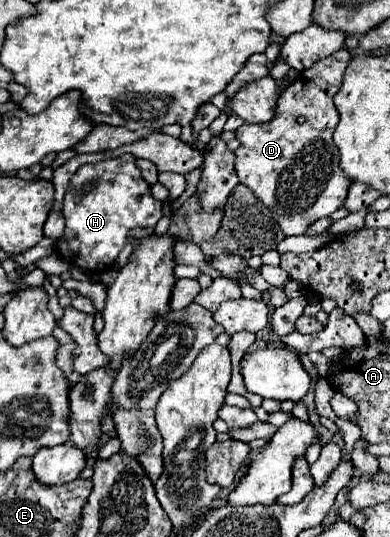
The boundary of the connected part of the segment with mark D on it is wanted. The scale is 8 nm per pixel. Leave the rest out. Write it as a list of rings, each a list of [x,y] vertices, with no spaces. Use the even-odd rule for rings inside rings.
[[[341,49],[301,71],[283,91],[283,99],[279,99],[279,117],[275,121],[263,125],[245,123],[237,129],[241,147],[235,151],[235,171],[239,181],[271,209],[285,235],[303,235],[313,221],[329,217],[347,197],[351,181],[347,181],[339,169],[339,153],[331,137],[339,123],[333,97],[341,89],[349,59],[351,53]],[[297,117],[305,121],[297,123]]]

